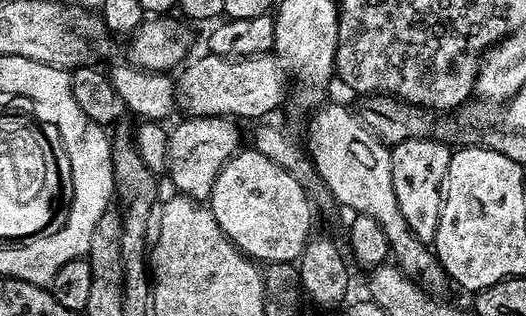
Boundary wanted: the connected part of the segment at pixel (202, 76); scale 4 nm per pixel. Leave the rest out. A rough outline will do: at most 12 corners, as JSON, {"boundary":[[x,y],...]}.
{"boundary":[[204,53],[178,75],[189,116],[260,121],[286,99],[275,54]]}

